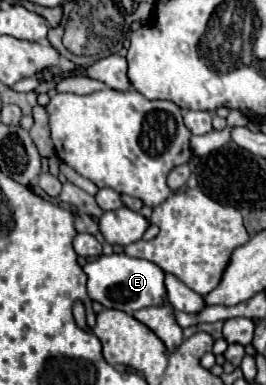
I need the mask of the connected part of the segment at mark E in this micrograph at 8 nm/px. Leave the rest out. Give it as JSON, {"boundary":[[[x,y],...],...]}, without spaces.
{"boundary":[[[102,254],[98,260],[88,262],[84,272],[88,276],[88,296],[104,308],[116,308],[126,314],[134,314],[136,310],[156,306],[166,298],[166,288],[162,282],[164,270],[142,258],[132,258],[128,254]]]}

